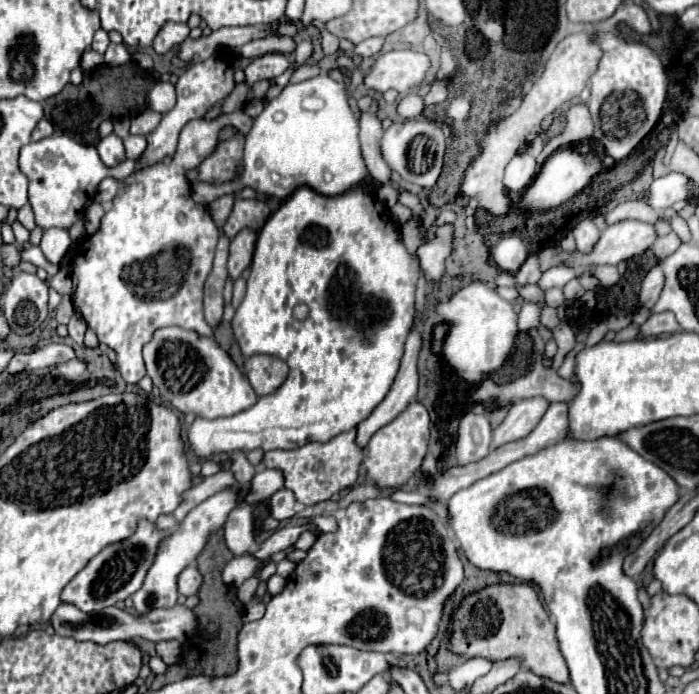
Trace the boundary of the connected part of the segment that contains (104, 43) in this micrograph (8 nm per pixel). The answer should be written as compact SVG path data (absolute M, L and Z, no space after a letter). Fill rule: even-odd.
M98 29L96 35L94 35L94 41L92 41L92 49L98 51L100 55L104 55L104 51L108 49L108 45L110 45L110 37L108 37L108 33L106 33L104 29Z

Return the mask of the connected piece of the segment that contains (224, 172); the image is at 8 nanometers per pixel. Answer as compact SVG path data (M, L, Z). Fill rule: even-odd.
M236 133L230 141L220 141L218 149L198 165L198 181L230 181L234 177L236 165L242 161L242 147L244 137L240 133Z

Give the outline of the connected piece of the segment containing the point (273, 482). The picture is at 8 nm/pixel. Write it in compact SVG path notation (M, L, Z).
M264 469L264 471L258 471L254 481L252 481L252 489L246 497L248 503L258 503L258 501L264 501L268 497L272 497L276 491L280 491L284 487L284 475L282 471L276 471L276 469Z

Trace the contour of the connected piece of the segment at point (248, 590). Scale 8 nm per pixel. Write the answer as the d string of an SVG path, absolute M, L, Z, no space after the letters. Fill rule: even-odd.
M254 575L254 577L250 577L250 579L246 579L242 585L240 585L240 589L238 589L238 597L240 597L240 601L242 603L250 603L252 599L254 599L254 595L256 595L256 589L258 589L258 575Z

